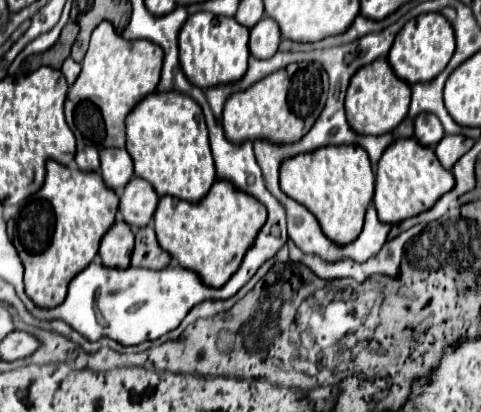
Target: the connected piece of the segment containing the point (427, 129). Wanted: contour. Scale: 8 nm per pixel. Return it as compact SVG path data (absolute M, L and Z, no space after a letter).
M420 114L416 120L414 120L414 138L422 144L422 146L430 146L434 148L442 136L444 136L444 130L442 130L442 124L436 116L432 114Z

